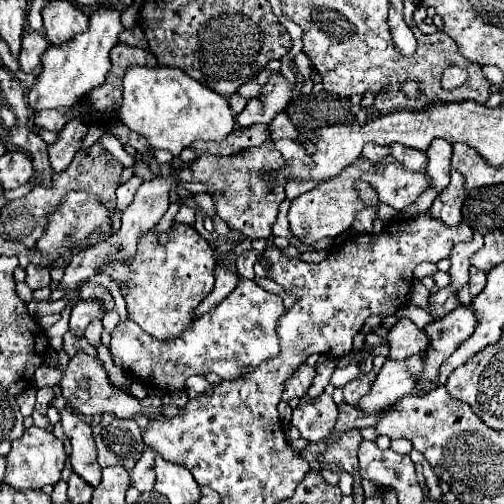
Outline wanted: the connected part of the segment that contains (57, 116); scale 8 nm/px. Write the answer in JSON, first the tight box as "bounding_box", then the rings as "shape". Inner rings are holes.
{"bounding_box":[35,110,67,132],"shape":[[[45,110],[45,112],[37,112],[35,114],[35,124],[43,126],[45,130],[59,132],[65,126],[65,122],[67,122],[67,118],[57,110]]]}

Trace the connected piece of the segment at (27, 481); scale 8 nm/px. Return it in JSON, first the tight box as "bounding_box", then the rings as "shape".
{"bounding_box":[3,426,67,490],"shape":[[[31,426],[19,440],[13,442],[13,448],[5,458],[7,458],[7,474],[3,482],[13,486],[15,490],[35,490],[45,484],[57,484],[61,480],[67,452],[65,444],[59,438],[55,438],[53,432]]]}

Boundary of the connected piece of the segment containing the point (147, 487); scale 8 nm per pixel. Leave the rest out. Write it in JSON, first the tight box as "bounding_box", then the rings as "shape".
{"bounding_box":[131,446,157,492],"shape":[[[147,446],[141,460],[131,470],[131,486],[135,486],[139,492],[151,492],[153,490],[153,482],[155,482],[153,462],[155,462],[155,458],[157,458],[157,452]]]}

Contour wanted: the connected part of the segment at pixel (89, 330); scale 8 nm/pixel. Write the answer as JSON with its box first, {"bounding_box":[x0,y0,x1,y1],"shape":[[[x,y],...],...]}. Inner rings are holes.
{"bounding_box":[85,320,103,346],"shape":[[[93,320],[87,328],[85,328],[85,338],[95,346],[99,340],[101,340],[101,330],[103,330],[103,324],[101,324],[101,320]]]}

